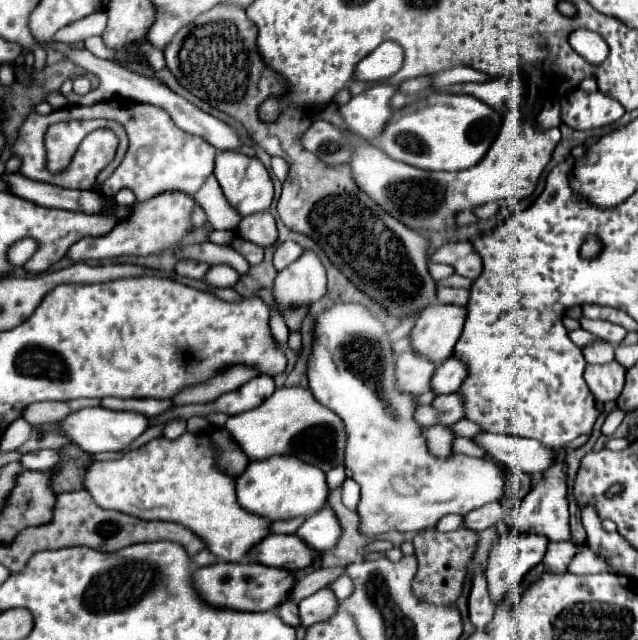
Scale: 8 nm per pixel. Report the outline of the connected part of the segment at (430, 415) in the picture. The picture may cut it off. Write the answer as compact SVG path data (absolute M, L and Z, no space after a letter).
M422 405L416 409L416 421L422 423L424 427L430 427L430 425L436 425L438 423L438 411L430 405Z

